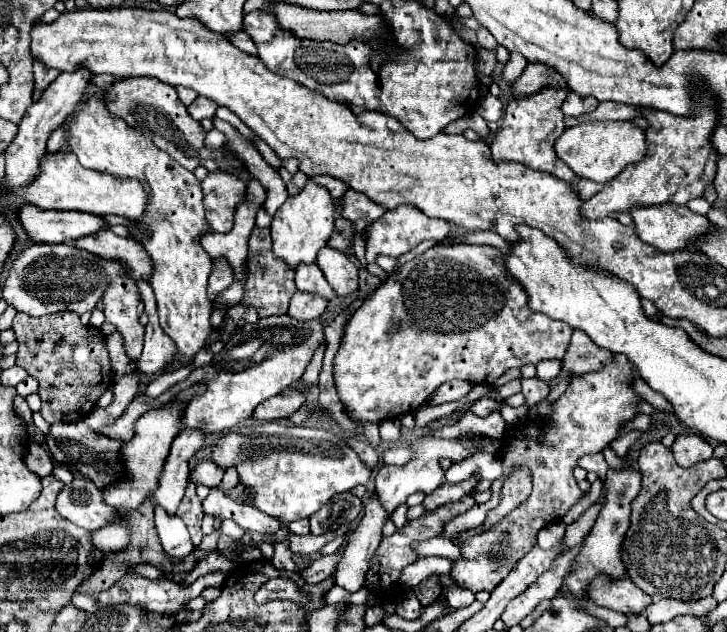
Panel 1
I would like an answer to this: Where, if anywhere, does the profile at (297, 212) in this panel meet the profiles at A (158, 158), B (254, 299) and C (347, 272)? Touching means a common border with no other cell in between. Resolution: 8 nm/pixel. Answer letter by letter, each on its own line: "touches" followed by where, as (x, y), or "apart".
A: apart
B: touches (274, 254)
C: touches (317, 253)

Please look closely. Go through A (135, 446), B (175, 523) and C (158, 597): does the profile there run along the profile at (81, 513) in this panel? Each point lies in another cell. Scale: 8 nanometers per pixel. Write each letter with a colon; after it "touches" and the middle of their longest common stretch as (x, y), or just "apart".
A: touches (111, 505)
B: apart
C: apart

